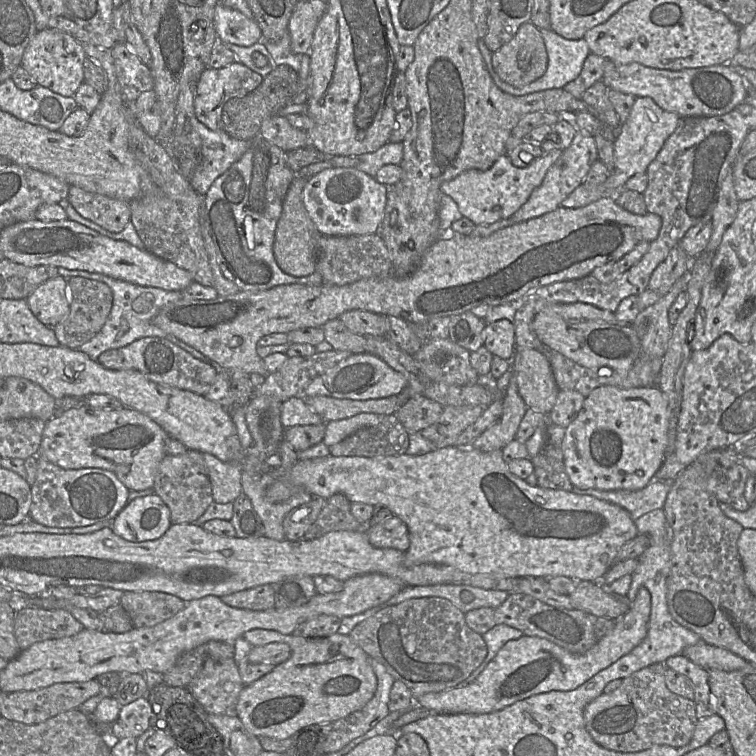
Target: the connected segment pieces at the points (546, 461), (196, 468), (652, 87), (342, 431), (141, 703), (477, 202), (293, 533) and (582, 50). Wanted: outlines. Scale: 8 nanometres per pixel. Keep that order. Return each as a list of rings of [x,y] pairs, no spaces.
[[[548,423],[547,440],[542,450],[533,457],[537,485],[546,489],[572,491],[575,487],[566,471],[562,443],[566,429]]]
[[[188,449],[180,455],[165,455],[157,467],[153,490],[169,508],[172,524],[194,523],[213,502],[203,453]]]
[[[606,61],[602,82],[609,90],[634,97],[649,97],[661,109],[675,113],[680,118],[723,115],[748,99],[746,81],[727,65],[671,71],[638,63],[616,65]]]
[[[360,413],[349,418],[325,422],[326,429],[322,442],[327,447],[331,447],[362,428],[377,425],[384,416],[375,413]]]
[[[141,697],[121,707],[117,720],[112,724],[112,735],[118,740],[138,738],[150,725],[151,705],[147,697]]]
[[[560,149],[545,152],[540,158],[524,168],[512,164],[507,154],[501,155],[491,168],[485,171],[470,169],[441,185],[443,194],[450,196],[457,204],[460,213],[470,219],[475,226],[490,225],[501,219],[509,219],[529,198],[531,193],[543,182],[549,168],[560,158]]]
[[[312,496],[308,503],[287,513],[283,520],[285,538],[290,541],[303,539],[325,505],[326,499]]]
[[[552,29],[541,30],[541,36],[543,38],[547,55],[548,65],[545,74],[534,82],[521,87],[516,88],[506,82],[504,82],[498,74],[495,72],[492,65],[492,53],[486,46],[484,39],[479,38],[478,46],[484,58],[487,70],[490,73],[491,78],[495,84],[505,93],[509,93],[514,96],[526,95],[529,93],[539,92],[548,89],[563,88],[567,83],[575,80],[581,73],[583,64],[587,56],[591,53],[589,46],[584,38],[577,40],[569,40],[555,33]]]

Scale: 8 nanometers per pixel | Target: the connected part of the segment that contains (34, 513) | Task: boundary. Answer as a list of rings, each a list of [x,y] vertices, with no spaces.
[[[38,454],[37,477],[31,494],[30,519],[47,527],[76,528],[112,522],[129,502],[130,490],[111,471],[101,468],[67,470]]]

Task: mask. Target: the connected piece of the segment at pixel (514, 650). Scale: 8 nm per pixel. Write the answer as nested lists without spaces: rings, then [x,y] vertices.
[[[641,587],[628,611],[615,619],[611,632],[583,653],[571,653],[547,639],[522,635],[506,642],[472,682],[442,692],[426,693],[417,698],[417,704],[437,714],[487,714],[536,694],[574,690],[644,640],[648,631],[650,598],[649,591]]]

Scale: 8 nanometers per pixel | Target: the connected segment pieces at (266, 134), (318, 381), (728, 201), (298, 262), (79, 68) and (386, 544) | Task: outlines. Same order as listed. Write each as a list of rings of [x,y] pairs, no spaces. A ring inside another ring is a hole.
[[[278,114],[262,122],[259,135],[285,152],[309,146],[307,132],[294,128],[285,116]]]
[[[370,353],[352,354],[323,375],[314,378],[303,396],[329,396],[338,399],[369,400],[398,395],[407,387],[406,377],[392,369],[380,357]]]
[[[730,171],[722,182],[717,204],[712,215],[712,233],[705,252],[715,253],[725,230],[734,221],[739,199],[734,190],[733,173]]]
[[[295,177],[285,195],[282,213],[277,223],[273,252],[280,269],[295,277],[304,277],[316,271],[319,243],[322,237],[309,217],[302,200],[302,193],[308,178]]]
[[[50,27],[38,31],[26,47],[21,61],[37,86],[43,86],[65,97],[74,94],[85,82],[83,63],[87,55],[83,46],[71,35]]]
[[[396,515],[375,526],[365,526],[369,542],[376,548],[394,548],[406,552],[410,546],[406,524]]]

